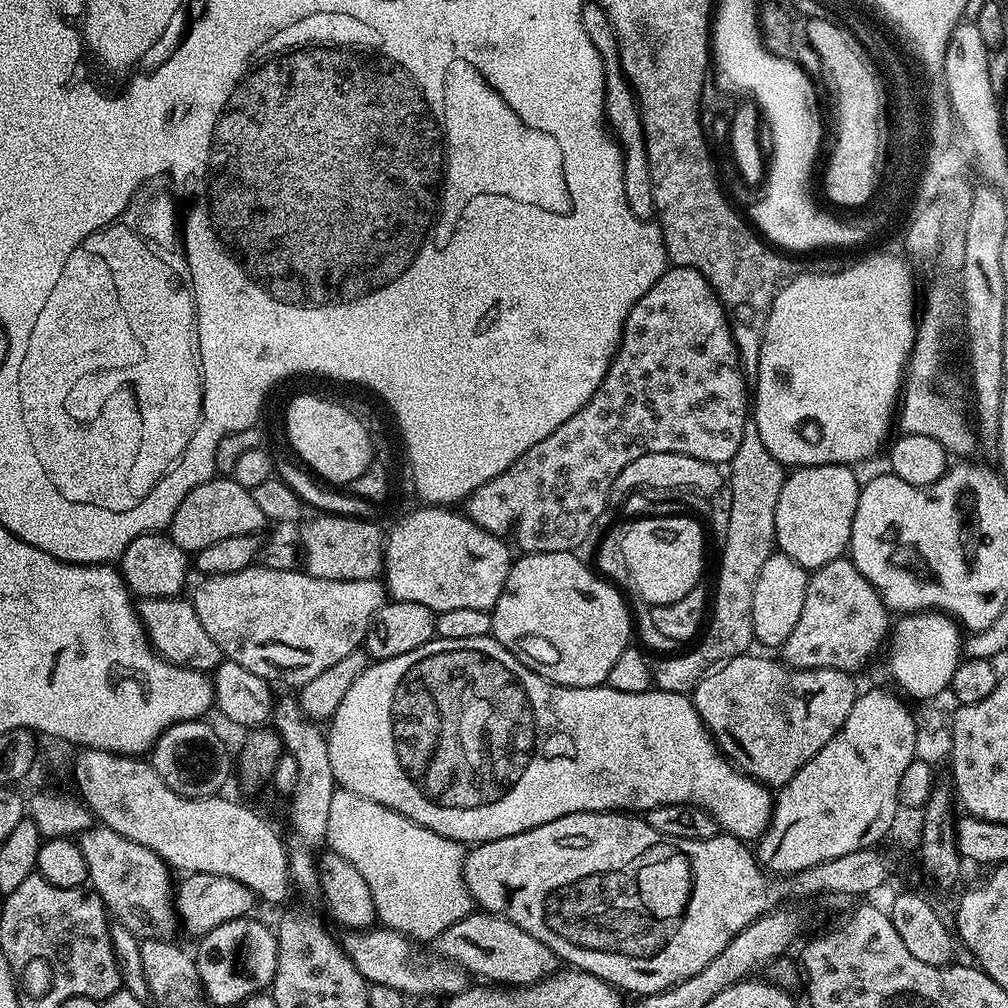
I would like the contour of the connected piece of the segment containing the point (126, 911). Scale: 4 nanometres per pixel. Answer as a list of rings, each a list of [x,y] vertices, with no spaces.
[[[103,826],[87,828],[80,833],[78,843],[82,856],[86,858],[91,887],[102,898],[111,919],[126,926],[126,930],[140,937],[141,941],[169,939],[173,935],[171,932],[172,920],[174,922],[174,881],[168,877],[168,863],[158,854],[154,854],[154,850],[146,850],[146,846],[138,846],[138,842],[130,842],[130,838],[122,838],[122,834]]]

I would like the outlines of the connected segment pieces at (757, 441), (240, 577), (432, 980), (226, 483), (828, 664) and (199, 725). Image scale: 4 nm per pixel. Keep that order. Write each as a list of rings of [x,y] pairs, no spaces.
[[[749,422],[744,431],[742,446],[738,446],[738,454],[734,454],[732,459],[730,471],[732,476],[730,472],[726,480],[732,494],[730,524],[722,541],[724,549],[720,552],[720,573],[716,576],[716,588],[714,584],[710,619],[707,621],[706,631],[699,637],[701,640],[697,648],[689,647],[684,650],[689,652],[665,655],[652,664],[652,682],[661,692],[691,694],[709,672],[715,672],[720,665],[735,656],[745,655],[751,649],[748,647],[754,644],[754,586],[758,582],[758,574],[762,574],[762,566],[766,566],[766,558],[774,555],[776,548],[774,510],[778,506],[778,494],[784,485],[786,468],[776,461],[770,450],[766,450],[755,423]]]
[[[253,566],[234,574],[206,576],[199,581],[196,593],[190,596],[198,622],[218,642],[221,653],[227,659],[246,666],[254,674],[269,682],[281,680],[284,684],[302,686],[322,670],[330,670],[334,662],[346,658],[361,647],[372,615],[386,602],[386,588],[375,580],[331,580],[314,578],[309,572],[290,570],[266,570]]]
[[[383,926],[352,930],[343,937],[344,953],[354,962],[358,974],[369,984],[394,986],[394,990],[412,998],[447,998],[456,996],[469,987],[470,977],[464,969],[448,960],[442,960],[427,951],[419,952],[417,945],[400,932]]]
[[[213,478],[202,486],[194,486],[186,498],[174,510],[174,518],[170,525],[170,535],[183,552],[195,554],[206,550],[213,542],[226,538],[235,538],[237,534],[255,536],[263,533],[266,521],[257,504],[254,503],[251,491],[238,486],[231,478]]]
[[[841,558],[826,562],[826,566],[815,569],[808,577],[806,602],[802,602],[802,615],[798,617],[798,626],[794,626],[790,638],[782,646],[783,663],[790,668],[833,668],[849,674],[856,671],[879,650],[885,647],[890,636],[890,609],[885,604],[880,591],[866,579],[854,566],[851,558]]]
[[[207,719],[187,720],[170,726],[156,740],[150,749],[152,769],[159,774],[162,782],[186,798],[202,798],[223,793],[228,775],[233,775],[234,760],[228,757],[224,740],[208,725]]]

